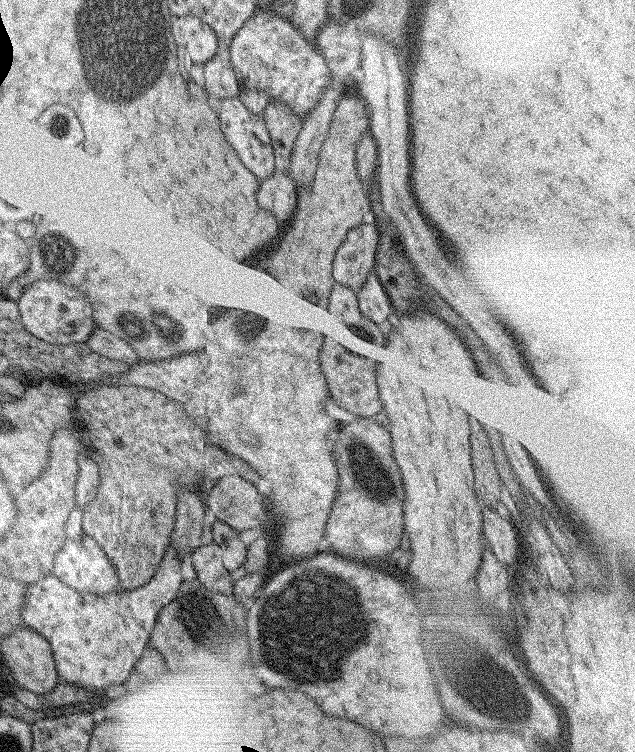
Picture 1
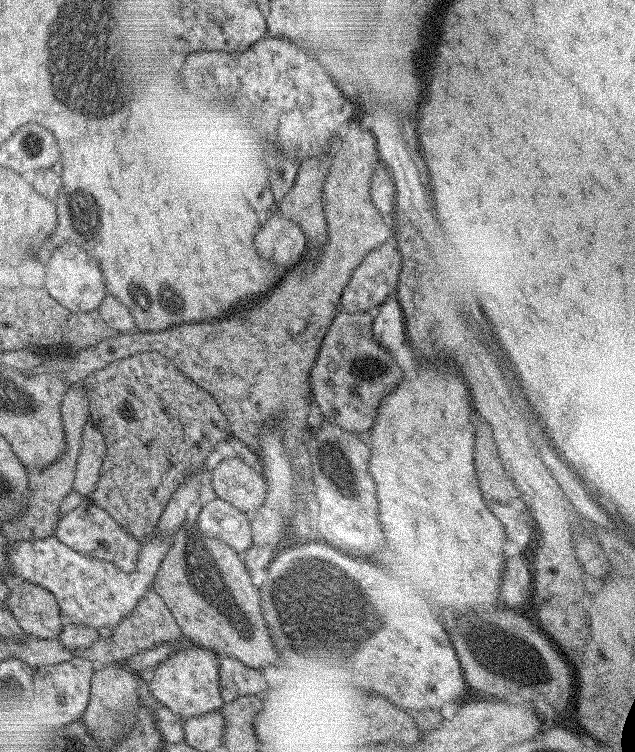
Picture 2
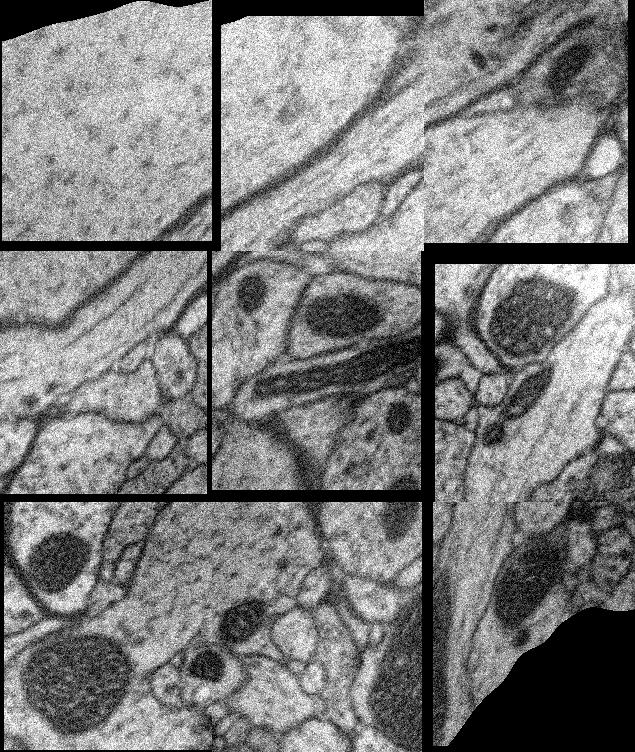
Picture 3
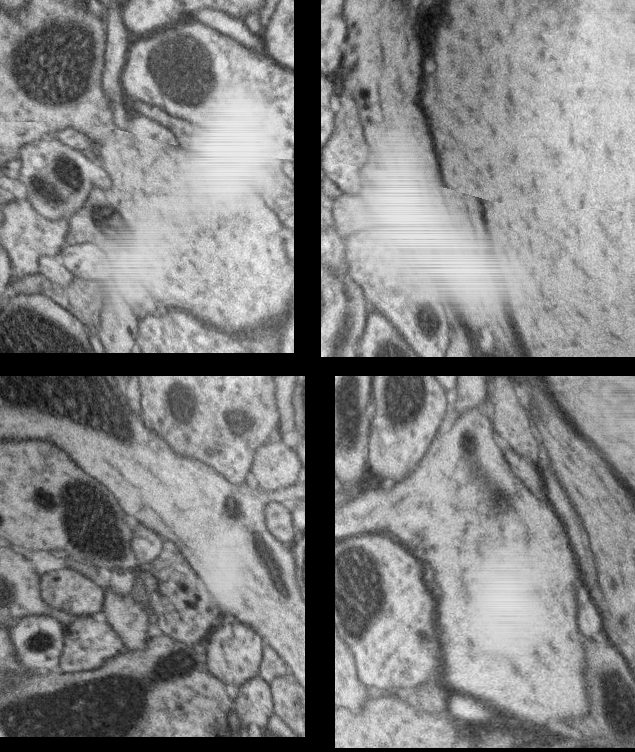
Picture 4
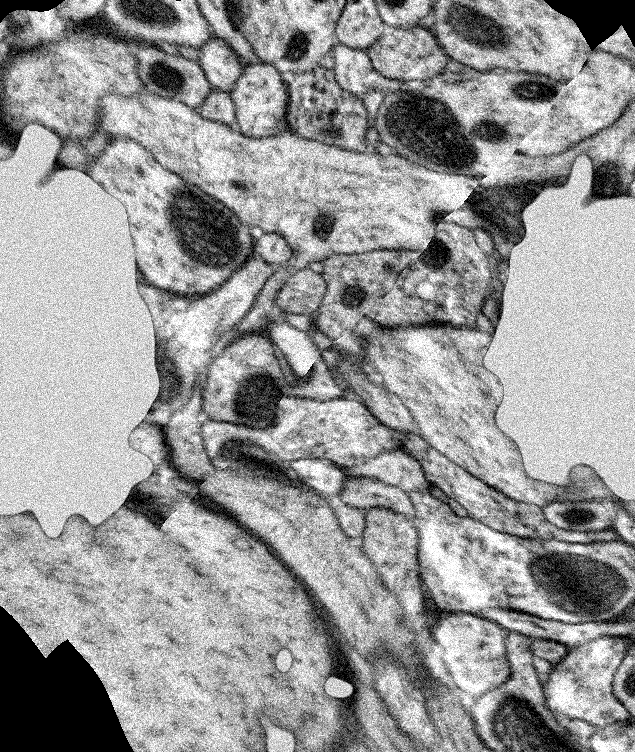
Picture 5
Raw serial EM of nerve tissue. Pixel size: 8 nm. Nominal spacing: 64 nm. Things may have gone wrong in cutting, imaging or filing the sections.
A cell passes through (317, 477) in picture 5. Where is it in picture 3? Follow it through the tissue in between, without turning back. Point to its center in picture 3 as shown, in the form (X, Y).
(197, 312)

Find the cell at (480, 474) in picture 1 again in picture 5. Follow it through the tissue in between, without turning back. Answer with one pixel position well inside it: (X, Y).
(139, 441)

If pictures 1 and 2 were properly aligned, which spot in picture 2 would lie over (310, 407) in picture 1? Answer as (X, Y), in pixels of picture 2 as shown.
(293, 412)

